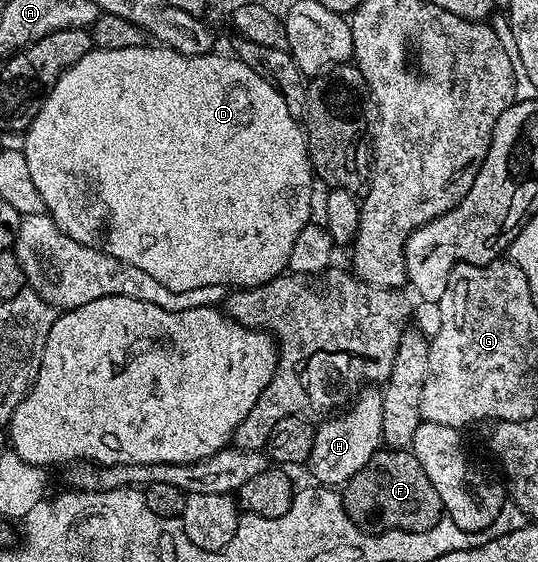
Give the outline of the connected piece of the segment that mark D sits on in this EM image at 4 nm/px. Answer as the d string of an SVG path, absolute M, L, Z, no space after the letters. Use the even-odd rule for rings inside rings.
M141 46L106 50L95 47L76 62L52 86L40 114L25 131L27 170L40 192L46 211L68 234L89 248L100 250L125 264L145 270L168 290L193 290L196 286L225 284L231 289L258 288L283 275L289 269L292 246L300 230L311 223L310 207L314 204L316 177L306 149L306 134L299 117L293 116L284 98L252 66L244 66L233 55L182 56L171 48Z

